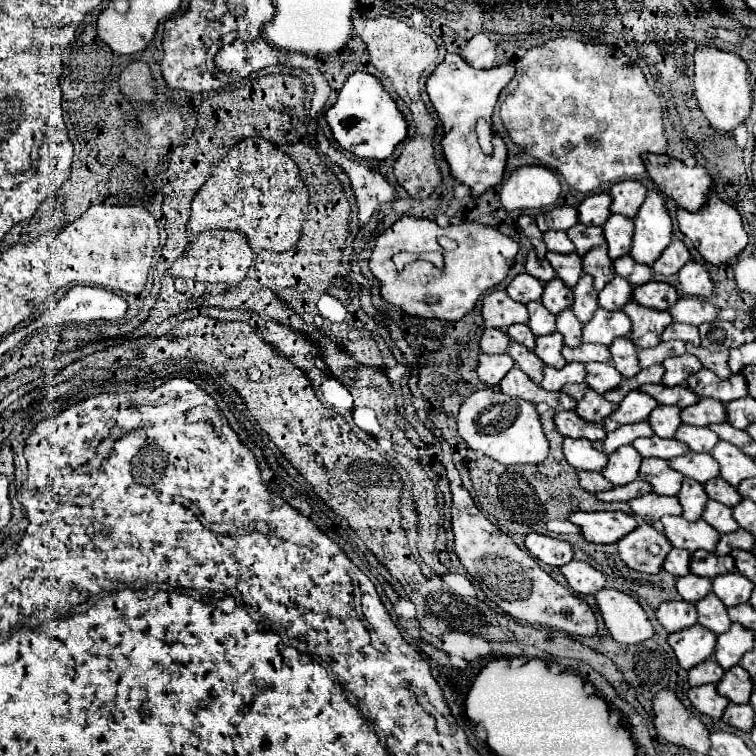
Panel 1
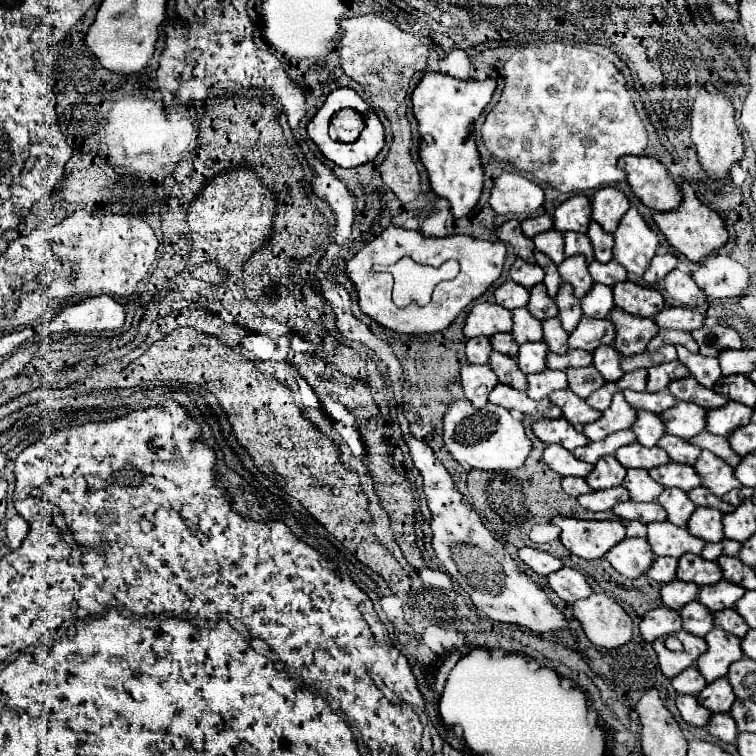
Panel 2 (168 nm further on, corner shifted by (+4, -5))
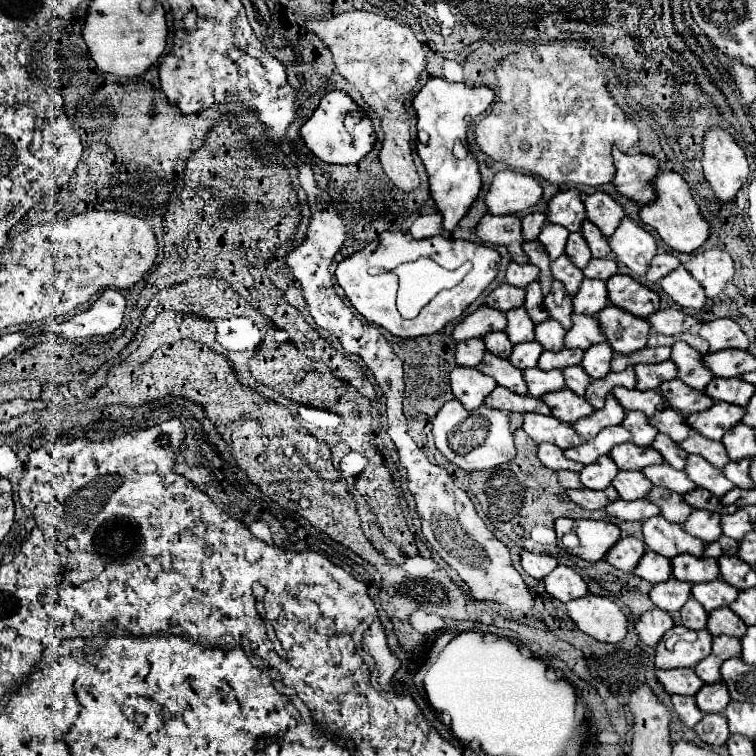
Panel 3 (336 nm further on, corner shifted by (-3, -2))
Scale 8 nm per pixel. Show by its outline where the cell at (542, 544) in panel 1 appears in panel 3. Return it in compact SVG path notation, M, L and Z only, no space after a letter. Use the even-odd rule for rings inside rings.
M522 551L520 553L520 565L524 567L524 571L530 577L542 579L542 575L548 575L550 571L556 569L558 561L552 555L534 555L530 551Z

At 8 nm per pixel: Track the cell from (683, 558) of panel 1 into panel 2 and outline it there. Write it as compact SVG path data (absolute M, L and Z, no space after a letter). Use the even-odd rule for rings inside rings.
M665 556L665 558L657 558L657 562L653 562L653 566L649 568L647 576L649 578L655 578L657 582L661 584L667 584L667 582L673 582L677 576L677 562L679 558L671 558L671 556Z

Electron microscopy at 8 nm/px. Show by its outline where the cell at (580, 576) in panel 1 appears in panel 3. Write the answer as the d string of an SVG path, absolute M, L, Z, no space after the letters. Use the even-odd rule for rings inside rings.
M558 565L550 575L542 579L542 583L544 583L546 593L562 603L584 597L588 593L588 587L582 581L582 577L574 569L564 567L564 565Z

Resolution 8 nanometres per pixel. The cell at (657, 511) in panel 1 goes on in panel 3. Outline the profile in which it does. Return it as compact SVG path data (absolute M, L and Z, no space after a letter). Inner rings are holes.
M616 499L604 507L604 511L612 517L624 519L624 521L646 521L654 515L658 515L658 507L654 503L648 503L648 499L636 499L636 501L624 501Z

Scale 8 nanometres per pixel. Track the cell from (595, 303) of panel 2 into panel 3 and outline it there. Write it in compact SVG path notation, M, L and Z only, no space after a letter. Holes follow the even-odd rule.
M584 279L572 301L574 301L572 303L574 313L596 315L598 311L602 311L602 307L608 305L606 283L598 281L598 279Z

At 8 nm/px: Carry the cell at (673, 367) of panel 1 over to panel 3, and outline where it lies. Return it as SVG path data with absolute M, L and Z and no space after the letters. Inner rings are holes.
M662 361L654 365L636 365L636 389L648 391L656 389L660 383L670 381L676 377L676 365L672 361Z

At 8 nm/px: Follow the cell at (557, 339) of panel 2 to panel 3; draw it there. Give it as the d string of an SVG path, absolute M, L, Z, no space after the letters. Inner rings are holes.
M546 319L536 325L534 329L536 341L546 349L546 351L560 351L564 347L564 335L566 331L556 323L554 319Z

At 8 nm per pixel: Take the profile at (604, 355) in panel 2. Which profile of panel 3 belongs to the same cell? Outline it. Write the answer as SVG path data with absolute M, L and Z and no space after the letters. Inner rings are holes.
M608 343L602 345L592 345L590 349L584 351L582 357L582 369L592 377L592 379L602 379L604 375L610 373L610 359L612 359L612 349Z

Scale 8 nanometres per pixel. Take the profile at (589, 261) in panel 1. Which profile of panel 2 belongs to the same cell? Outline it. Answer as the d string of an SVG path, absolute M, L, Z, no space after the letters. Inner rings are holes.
M583 254L565 258L565 262L559 264L559 274L565 282L573 284L577 298L583 298L595 284L591 274L589 274L589 264L587 264Z

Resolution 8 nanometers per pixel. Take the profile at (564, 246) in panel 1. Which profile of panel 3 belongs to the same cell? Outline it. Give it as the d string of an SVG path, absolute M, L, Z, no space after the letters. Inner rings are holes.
M546 223L544 229L538 235L538 241L546 247L548 257L556 259L564 253L566 247L566 239L568 239L568 229L564 229L562 225L554 225L554 223Z

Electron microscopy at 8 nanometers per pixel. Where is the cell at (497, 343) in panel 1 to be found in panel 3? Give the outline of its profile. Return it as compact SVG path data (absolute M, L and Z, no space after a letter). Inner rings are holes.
M482 339L462 341L456 345L456 365L458 367L476 367L476 363L480 363L484 353L486 353L486 347Z

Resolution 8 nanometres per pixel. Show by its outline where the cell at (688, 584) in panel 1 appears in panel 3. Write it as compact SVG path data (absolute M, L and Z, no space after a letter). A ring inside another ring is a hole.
M668 579L660 585L654 585L648 595L650 595L650 601L658 609L672 613L672 611L678 611L688 601L690 589L692 589L690 583L680 583L676 579Z

